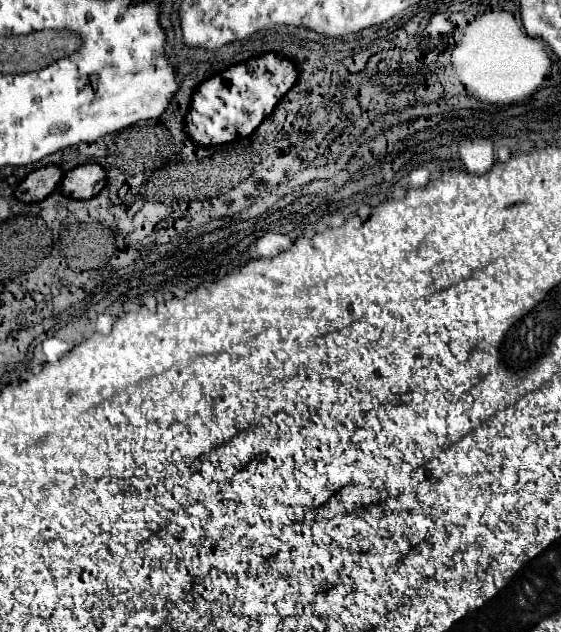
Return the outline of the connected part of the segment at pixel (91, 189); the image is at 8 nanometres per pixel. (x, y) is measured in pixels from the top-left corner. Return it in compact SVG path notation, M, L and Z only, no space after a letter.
M84 164L70 172L66 172L64 180L60 182L60 188L66 196L76 200L88 200L106 186L108 174L100 164Z

